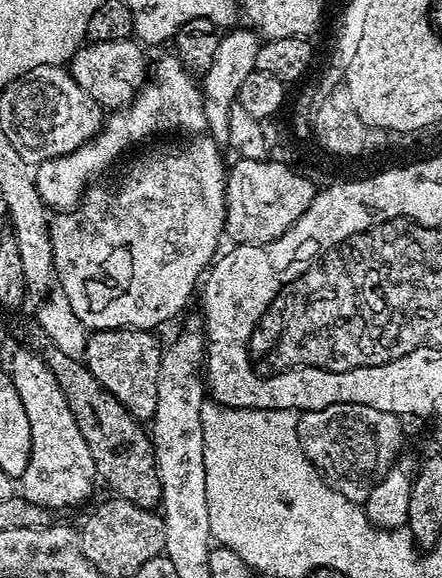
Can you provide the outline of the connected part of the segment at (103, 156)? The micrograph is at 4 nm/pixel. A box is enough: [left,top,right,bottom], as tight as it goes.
[35,55,205,211]

